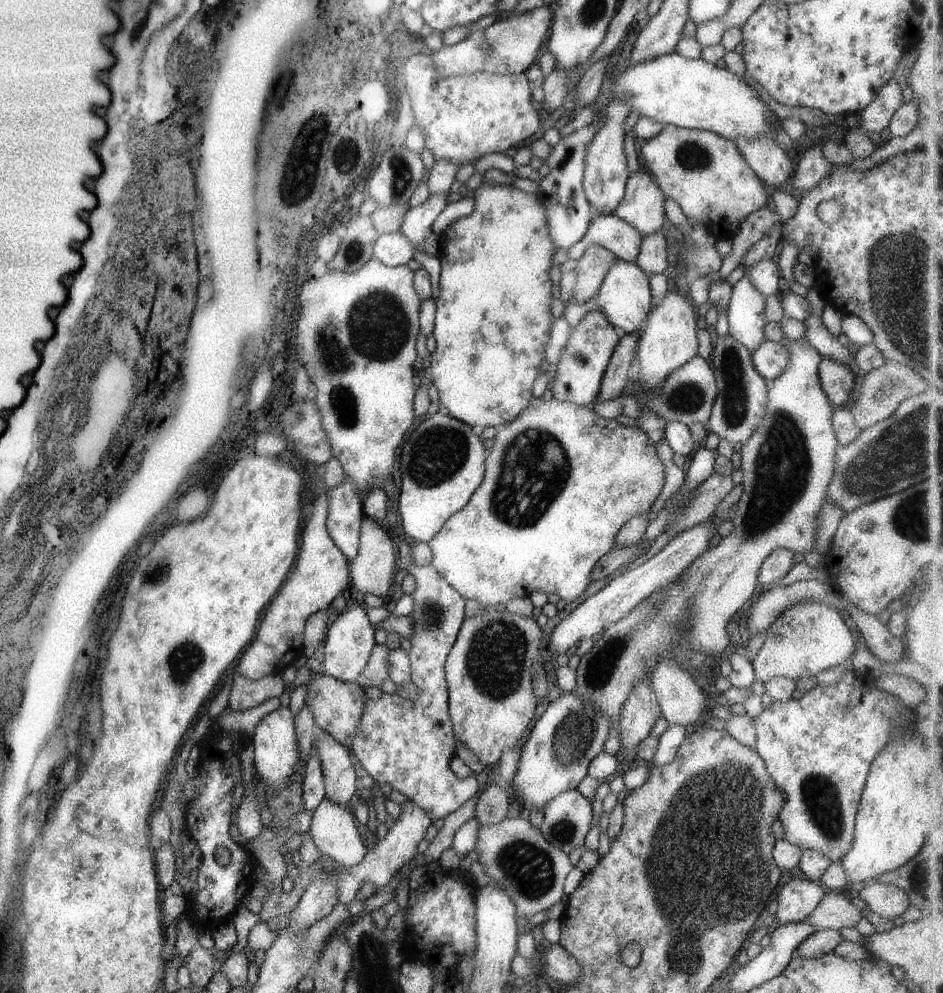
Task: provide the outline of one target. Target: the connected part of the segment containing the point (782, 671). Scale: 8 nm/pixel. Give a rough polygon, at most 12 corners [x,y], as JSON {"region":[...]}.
{"region":[[797,602],[766,631],[754,681],[846,663],[855,640],[834,607]]}

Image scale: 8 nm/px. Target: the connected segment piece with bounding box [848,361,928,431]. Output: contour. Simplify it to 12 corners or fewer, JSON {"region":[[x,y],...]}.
{"region":[[894,361],[863,374],[853,402],[860,431],[891,416],[927,388]]}

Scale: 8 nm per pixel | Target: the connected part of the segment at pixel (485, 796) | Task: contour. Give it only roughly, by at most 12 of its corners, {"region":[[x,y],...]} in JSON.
{"region":[[492,784],[479,794],[475,817],[489,826],[508,817],[507,790]]}

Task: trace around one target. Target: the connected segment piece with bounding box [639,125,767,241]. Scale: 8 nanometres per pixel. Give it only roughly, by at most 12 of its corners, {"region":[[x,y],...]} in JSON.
{"region":[[665,125],[639,158],[719,241],[767,200],[734,142]]}

